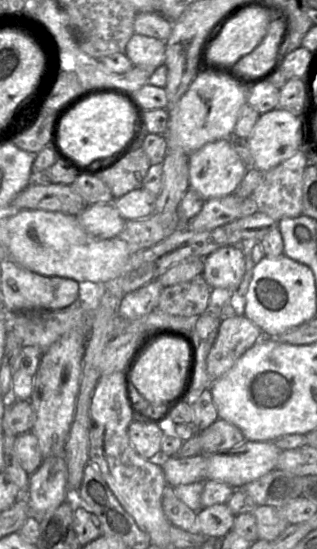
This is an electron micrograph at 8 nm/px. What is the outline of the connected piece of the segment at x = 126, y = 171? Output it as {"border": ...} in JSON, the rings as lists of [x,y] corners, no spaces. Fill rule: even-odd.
{"border":[[[142,146],[129,153],[114,167],[101,172],[100,178],[111,190],[114,199],[128,192],[142,188],[143,180],[151,162]]]}

